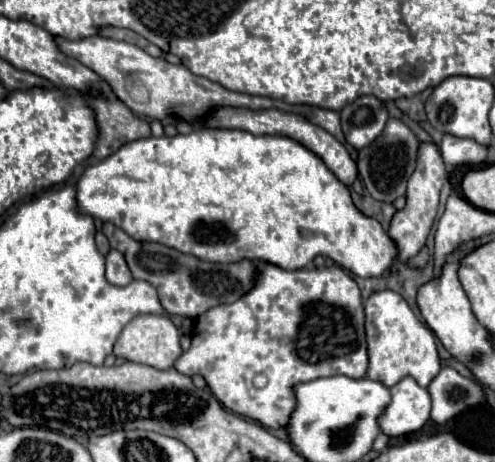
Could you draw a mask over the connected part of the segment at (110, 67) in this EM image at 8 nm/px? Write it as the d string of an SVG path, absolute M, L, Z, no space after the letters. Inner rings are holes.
M55 37L59 49L69 55L77 57L81 63L91 67L95 73L99 73L115 91L117 99L123 101L133 113L143 113L153 119L165 119L165 117L179 117L183 121L193 123L193 117L201 117L205 109L213 109L213 105L249 105L249 109L281 109L287 113L301 113L305 119L313 121L315 125L321 125L325 131L333 133L341 143L345 143L341 123L339 123L339 113L331 109L321 109L313 105L291 105L279 99L271 97L261 97L261 95L247 95L247 93L237 93L221 87L219 83L213 83L205 77L193 75L189 69L183 65L171 65L165 59L155 59L147 55L141 47L125 41L117 41L111 37L87 37L81 41L67 41L61 37Z

